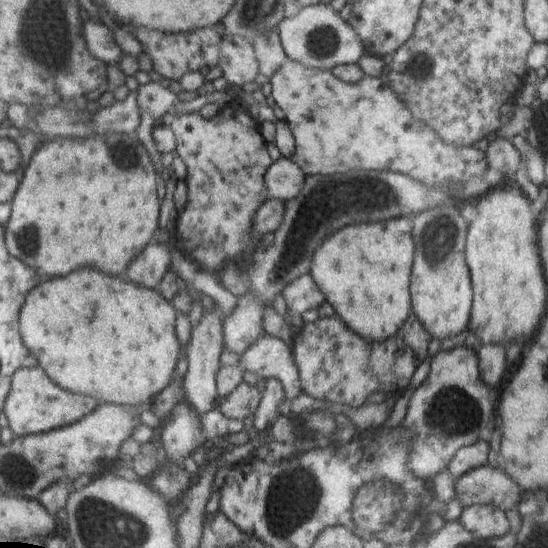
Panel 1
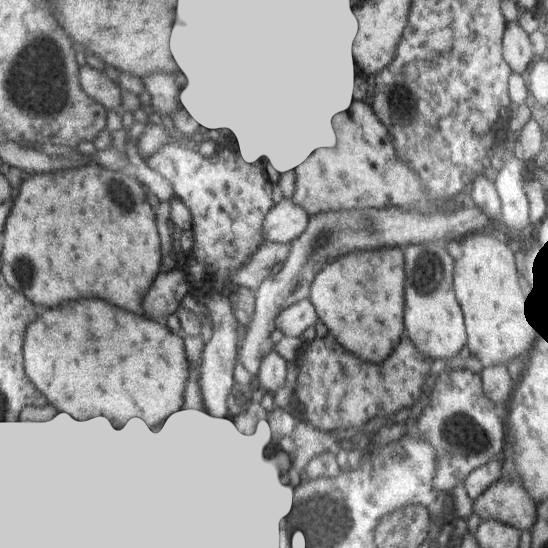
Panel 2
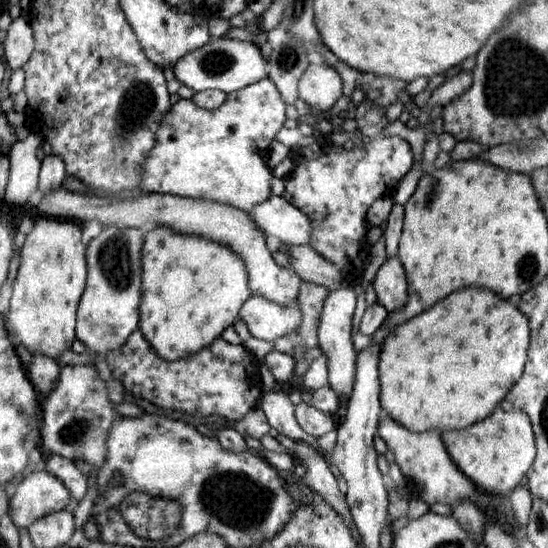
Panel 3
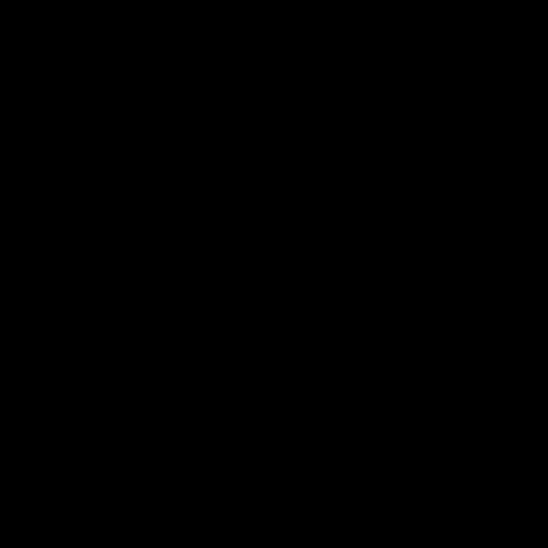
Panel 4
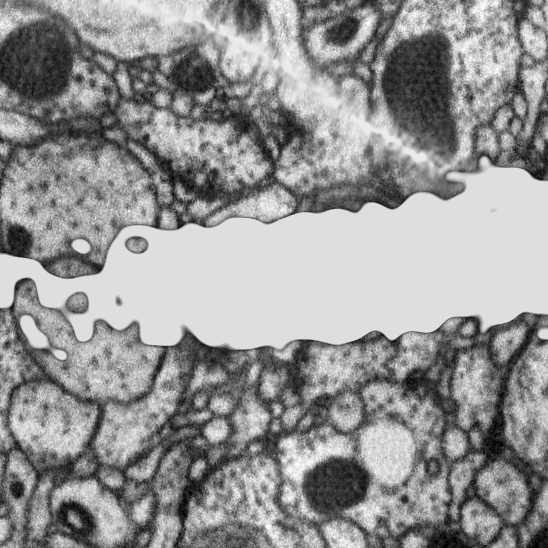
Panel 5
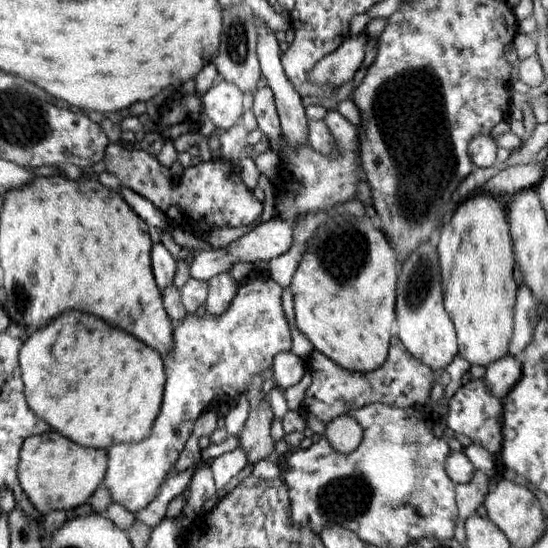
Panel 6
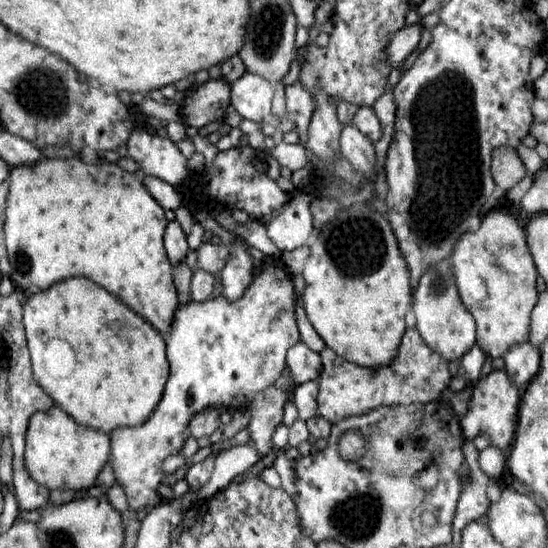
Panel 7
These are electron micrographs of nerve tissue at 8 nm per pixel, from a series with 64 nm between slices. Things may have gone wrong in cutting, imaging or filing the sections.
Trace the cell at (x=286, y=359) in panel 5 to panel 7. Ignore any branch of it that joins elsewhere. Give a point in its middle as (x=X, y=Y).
(x=304, y=365)

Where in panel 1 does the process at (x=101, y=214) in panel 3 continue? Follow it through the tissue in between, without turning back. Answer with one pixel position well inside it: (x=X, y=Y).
(x=364, y=196)

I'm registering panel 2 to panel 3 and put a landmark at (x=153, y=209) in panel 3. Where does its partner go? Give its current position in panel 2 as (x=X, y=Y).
(x=393, y=222)

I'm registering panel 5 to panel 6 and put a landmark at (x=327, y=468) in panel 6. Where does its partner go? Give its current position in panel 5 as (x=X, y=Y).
(x=327, y=451)

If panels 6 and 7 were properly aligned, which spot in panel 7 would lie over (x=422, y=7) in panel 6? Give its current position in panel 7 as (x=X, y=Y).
(x=464, y=10)

